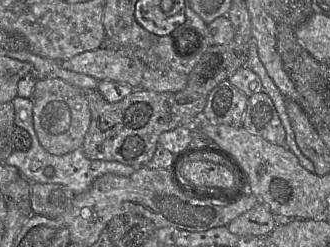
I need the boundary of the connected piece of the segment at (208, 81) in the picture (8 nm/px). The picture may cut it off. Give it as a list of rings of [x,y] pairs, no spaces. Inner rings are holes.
[[[240,36],[221,45],[210,45],[188,75],[187,86],[176,93],[158,93],[141,87],[121,101],[107,101],[97,89],[78,88],[86,99],[91,121],[82,144],[91,160],[117,161],[139,169],[153,158],[161,133],[184,126],[190,131],[199,129],[199,119],[207,104],[210,92],[222,81],[228,80],[246,65],[249,45]]]

